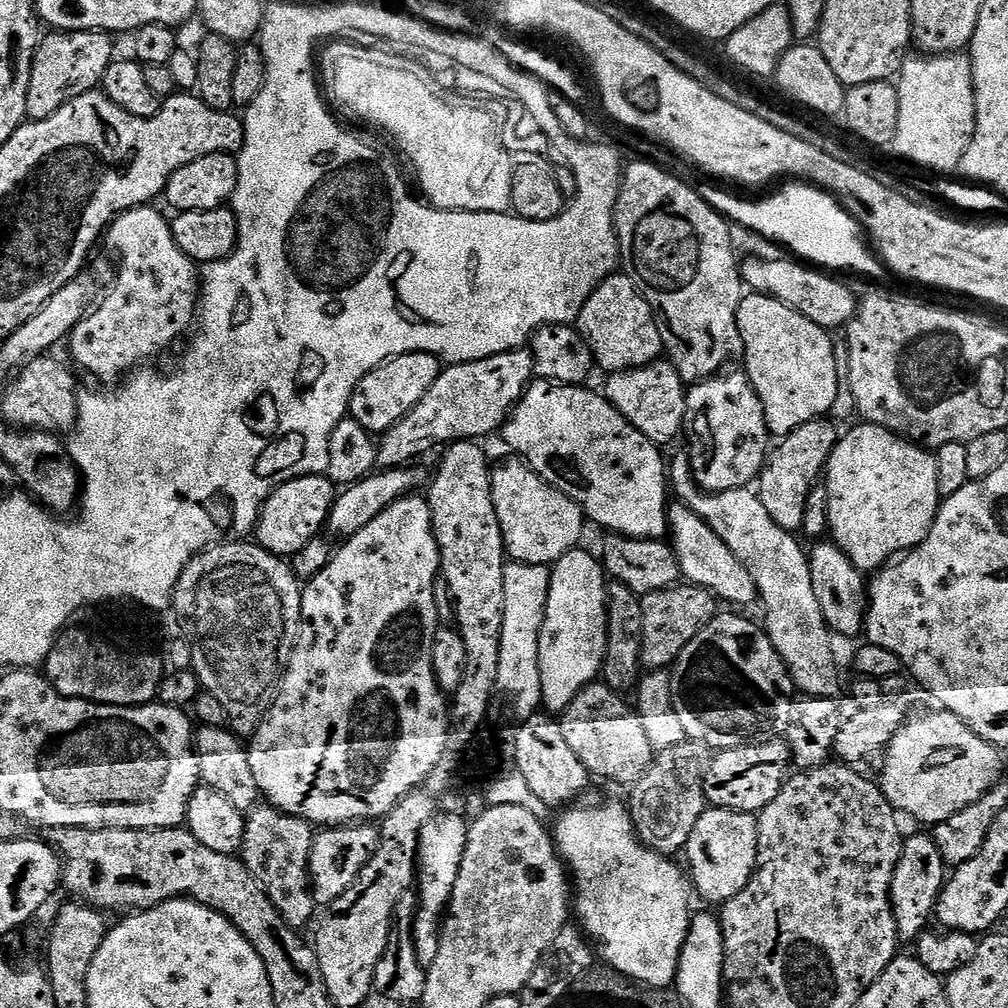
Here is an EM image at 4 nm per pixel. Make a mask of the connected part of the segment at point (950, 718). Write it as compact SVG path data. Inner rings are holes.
M943 710L936 712L920 712L917 716L909 715L898 730L898 734L888 743L883 753L884 773L878 776L878 783L884 789L884 797L891 802L897 813L913 816L927 826L935 826L948 820L958 810L978 802L982 794L1000 783L1001 749L995 748L990 742L978 738L970 726L966 726L955 716Z

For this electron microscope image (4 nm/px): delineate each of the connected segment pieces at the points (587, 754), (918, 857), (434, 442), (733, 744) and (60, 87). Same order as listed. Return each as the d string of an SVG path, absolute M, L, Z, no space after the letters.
M593 682L576 695L559 721L570 750L574 750L578 762L586 766L588 773L593 777L613 780L616 784L634 786L647 774L654 751L646 738L642 718L635 711L628 712L628 704L624 700L627 699L607 684Z
M909 835L904 841L904 849L898 858L898 866L894 870L889 892L892 914L896 923L896 934L901 941L919 940L929 925L933 923L936 903L944 888L945 879L946 865L942 854L938 854L938 846L932 840L931 835L912 837Z
M528 350L503 352L478 362L466 362L445 367L440 376L426 390L422 402L406 414L390 430L379 437L376 445L376 463L381 469L407 465L415 456L431 448L456 443L457 440L479 441L479 436L499 433L512 408L522 398L534 379L532 354Z
M724 611L698 633L694 642L690 642L690 646L686 646L675 664L671 665L670 694L674 712L682 722L687 739L707 744L713 750L745 748L780 740L790 719L790 706L794 699L792 675L757 621L755 624L744 616L735 616L732 613L735 611Z
M53 31L48 35L41 39L32 59L30 90L26 90L29 121L50 118L50 114L58 114L74 98L97 91L114 59L113 37L109 33Z

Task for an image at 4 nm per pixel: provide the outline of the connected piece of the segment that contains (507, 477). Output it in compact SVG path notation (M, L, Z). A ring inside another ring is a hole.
M500 460L491 465L492 469L492 497L494 498L494 510L498 514L498 526L502 526L502 538L504 550L509 561L517 564L546 564L553 565L558 558L562 558L573 548L581 543L580 535L584 532L586 517L584 511L579 508L562 490L558 490L553 484L546 483L532 468L529 468L523 460Z

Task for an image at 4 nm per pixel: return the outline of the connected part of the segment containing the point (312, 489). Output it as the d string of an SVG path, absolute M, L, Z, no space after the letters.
M327 475L300 476L297 480L278 486L268 495L268 501L260 509L260 518L256 521L254 529L255 539L261 548L276 556L281 558L296 556L298 550L306 546L306 542L321 535L332 512L332 501L337 495L337 489Z

